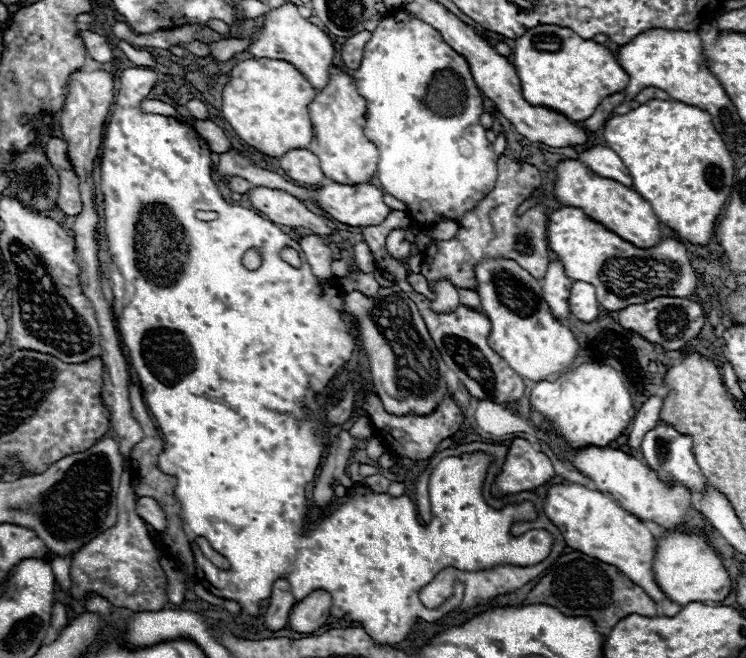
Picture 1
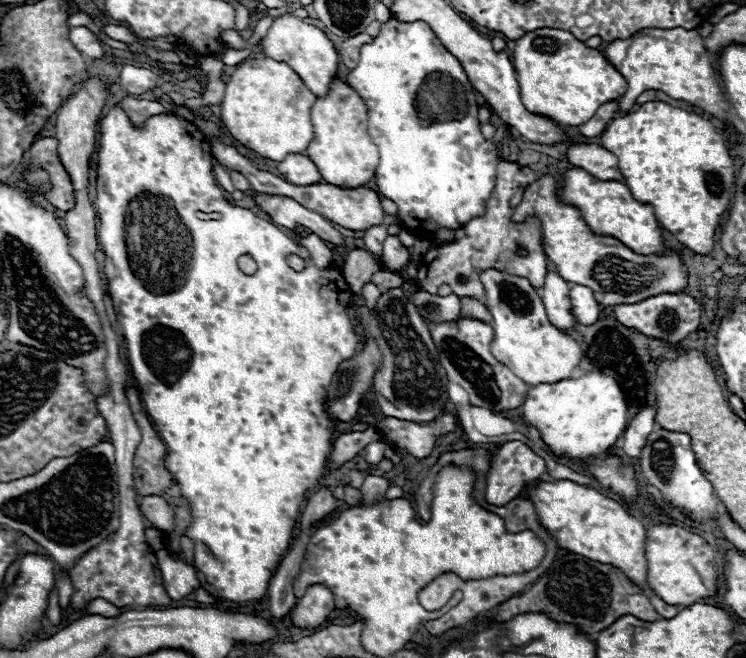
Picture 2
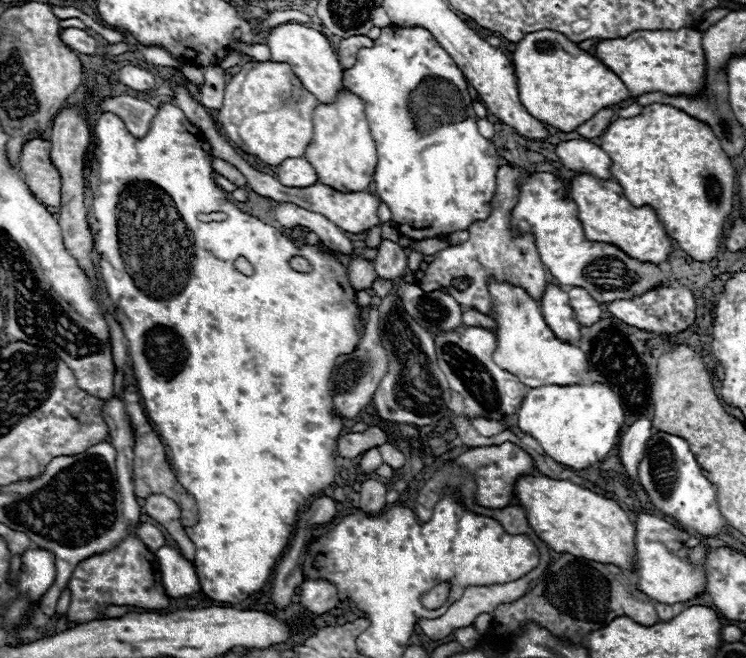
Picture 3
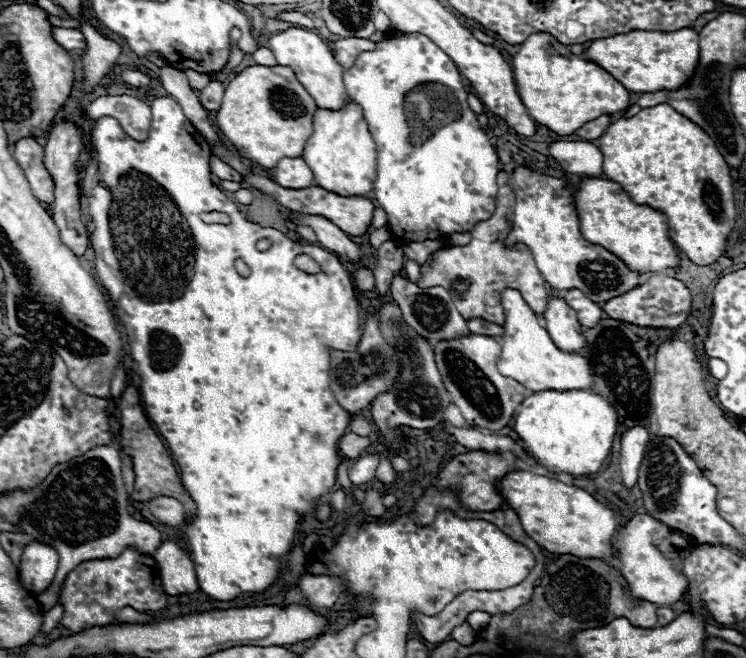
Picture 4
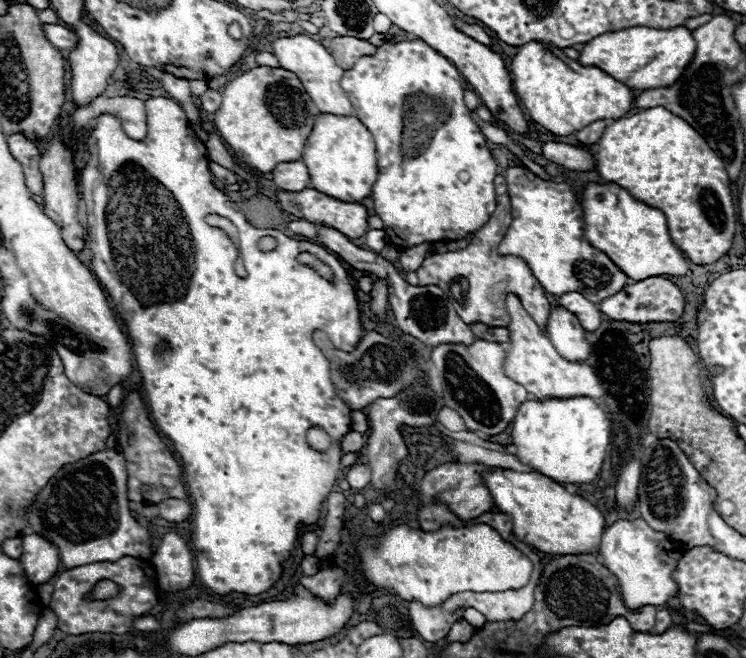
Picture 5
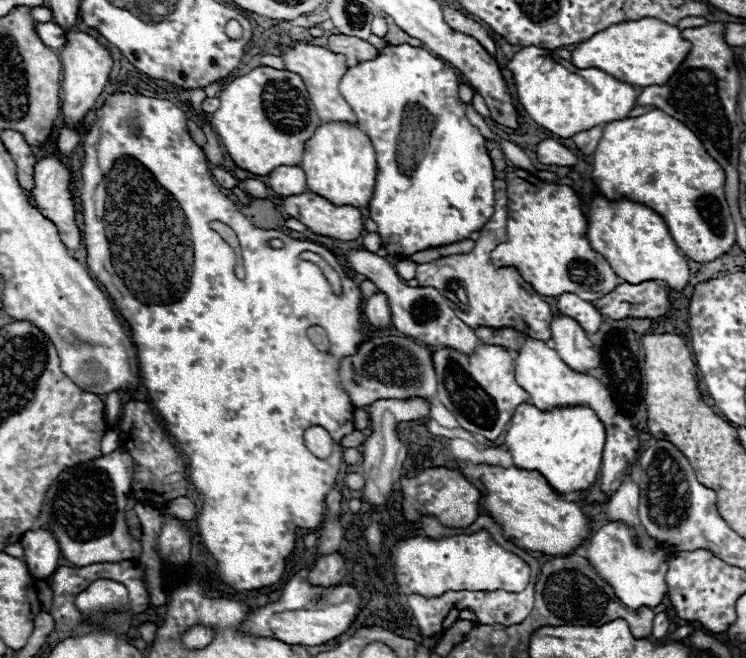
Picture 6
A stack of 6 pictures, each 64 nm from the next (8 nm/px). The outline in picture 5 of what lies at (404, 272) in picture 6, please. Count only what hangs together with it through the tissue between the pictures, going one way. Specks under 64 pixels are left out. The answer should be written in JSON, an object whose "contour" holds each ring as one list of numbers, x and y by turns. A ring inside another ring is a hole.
{"contour":[[422,244,422,246,416,246,416,248,410,248,410,250,404,250,398,258,398,266,404,270,404,272,414,272,420,268,420,264,424,262,426,258,426,250,430,248,432,244]]}

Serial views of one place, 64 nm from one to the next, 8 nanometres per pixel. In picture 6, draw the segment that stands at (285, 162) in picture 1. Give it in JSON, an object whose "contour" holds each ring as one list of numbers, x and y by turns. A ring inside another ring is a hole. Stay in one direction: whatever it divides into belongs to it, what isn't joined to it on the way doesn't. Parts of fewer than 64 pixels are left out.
{"contour":[[280,166,268,174,268,186,278,196,294,196,306,192,306,176,300,166]]}

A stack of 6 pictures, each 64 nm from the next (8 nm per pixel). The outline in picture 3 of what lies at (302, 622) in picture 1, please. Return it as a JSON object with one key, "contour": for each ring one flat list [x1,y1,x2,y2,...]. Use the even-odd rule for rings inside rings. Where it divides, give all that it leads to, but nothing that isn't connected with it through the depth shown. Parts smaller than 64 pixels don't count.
{"contour":[[304,580,300,604,308,614,320,616,338,604,338,590,328,580]]}

